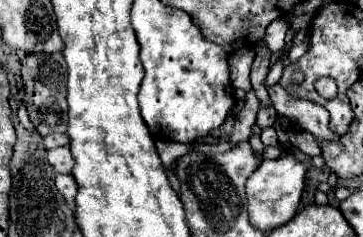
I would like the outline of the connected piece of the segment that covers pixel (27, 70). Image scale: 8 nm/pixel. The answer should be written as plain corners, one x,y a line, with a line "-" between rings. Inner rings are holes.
61,53
55,55
27,55
23,61
23,89
25,107
31,123
41,135
65,133
67,131
67,65

